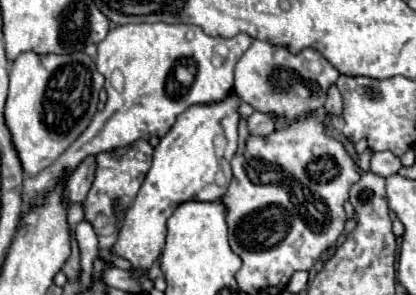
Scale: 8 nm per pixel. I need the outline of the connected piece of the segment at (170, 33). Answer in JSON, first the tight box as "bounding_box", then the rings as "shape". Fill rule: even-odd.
{"bounding_box":[22,22,252,214],"shape":[[[156,22],[156,24],[124,24],[112,28],[108,36],[98,44],[96,56],[96,68],[106,78],[104,84],[108,92],[106,106],[102,112],[94,114],[84,134],[80,134],[80,138],[52,166],[42,170],[36,178],[24,178],[22,214],[42,206],[46,196],[52,190],[56,190],[58,184],[64,184],[84,158],[120,146],[128,146],[138,138],[144,140],[150,140],[152,136],[162,138],[176,122],[176,116],[182,114],[186,108],[194,104],[214,104],[224,100],[232,92],[234,84],[232,70],[240,60],[240,54],[244,54],[244,50],[248,50],[250,44],[252,38],[248,38],[248,34],[238,34],[236,38],[228,40],[212,38],[204,34],[198,26],[190,24]],[[180,58],[194,60],[196,74],[190,86],[182,86],[174,76],[174,68]],[[110,80],[111,82],[113,80],[115,85],[116,82],[120,84],[119,90],[123,91],[124,88],[124,92],[116,92],[110,86]]]}

